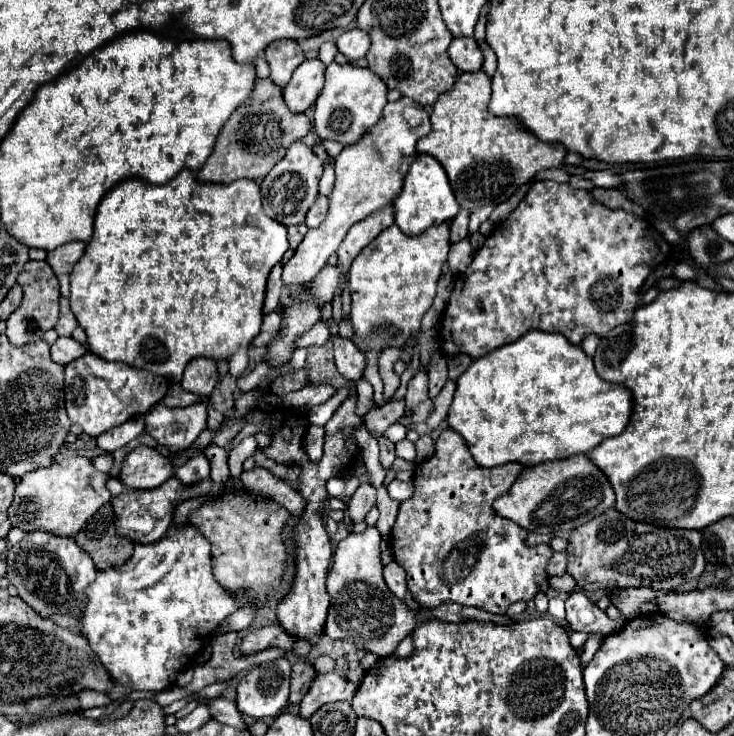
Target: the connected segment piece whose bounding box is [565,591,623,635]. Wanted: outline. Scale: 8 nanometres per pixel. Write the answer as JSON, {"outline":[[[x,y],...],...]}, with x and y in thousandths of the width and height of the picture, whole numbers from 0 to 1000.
{"outline":[[[783,803],[770,814],[772,844],[781,857],[832,863],[849,852],[849,844],[832,844],[794,803]]]}

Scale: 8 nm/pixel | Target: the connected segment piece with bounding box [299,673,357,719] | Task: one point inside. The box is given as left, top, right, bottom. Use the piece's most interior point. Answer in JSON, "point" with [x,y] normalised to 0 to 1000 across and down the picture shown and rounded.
{"point":[446,935]}

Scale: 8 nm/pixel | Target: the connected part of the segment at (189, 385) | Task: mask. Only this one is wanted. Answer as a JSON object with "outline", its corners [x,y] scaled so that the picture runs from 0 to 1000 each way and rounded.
{"outline":[[[268,485],[255,493],[247,523],[260,534],[271,534],[274,539],[282,539],[293,529],[296,515],[298,515],[298,504],[293,488]]]}

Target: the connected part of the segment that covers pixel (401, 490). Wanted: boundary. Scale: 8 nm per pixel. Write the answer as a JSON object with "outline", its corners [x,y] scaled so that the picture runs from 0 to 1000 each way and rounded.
{"outline":[[[533,654],[527,659],[527,667],[530,667],[533,678],[552,681],[552,678],[557,678],[563,673],[563,656],[560,654],[554,654],[554,656],[552,654]]]}

